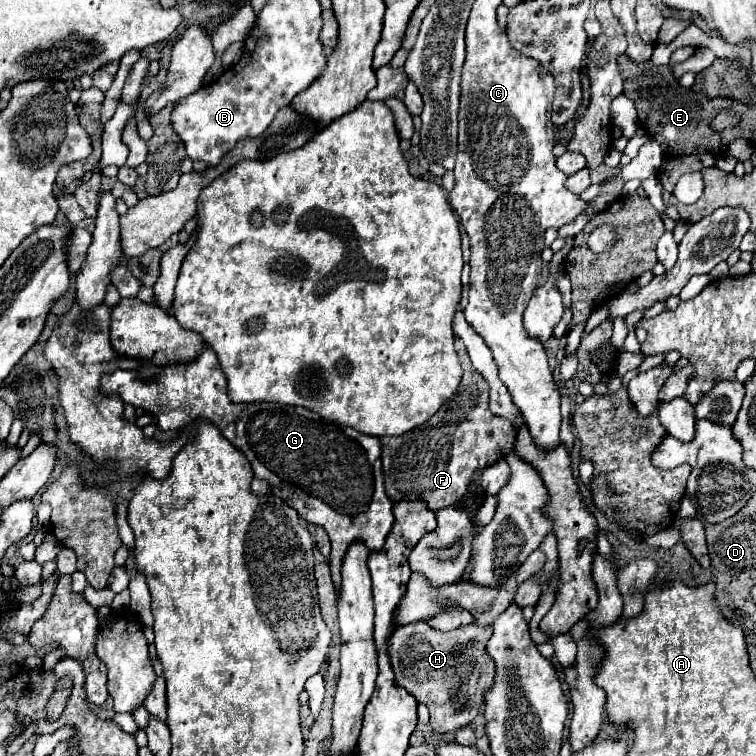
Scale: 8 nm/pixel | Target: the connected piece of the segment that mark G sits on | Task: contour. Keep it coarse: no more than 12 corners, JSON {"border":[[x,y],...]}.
{"border":[[215,353],[103,377],[159,429],[219,427],[331,537],[393,525],[377,437],[295,405],[233,403]]}

